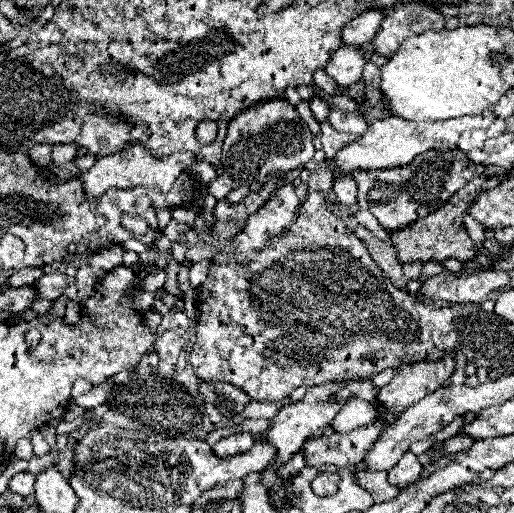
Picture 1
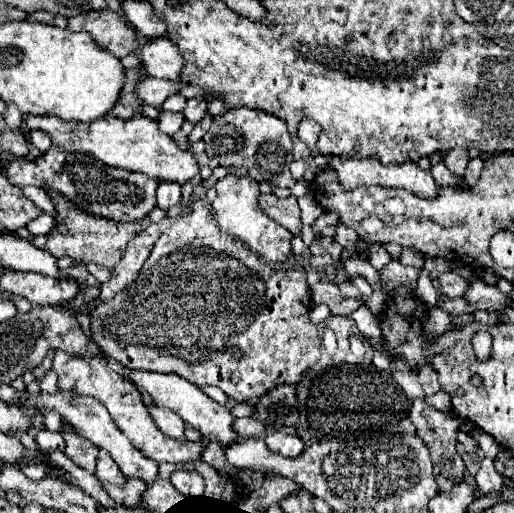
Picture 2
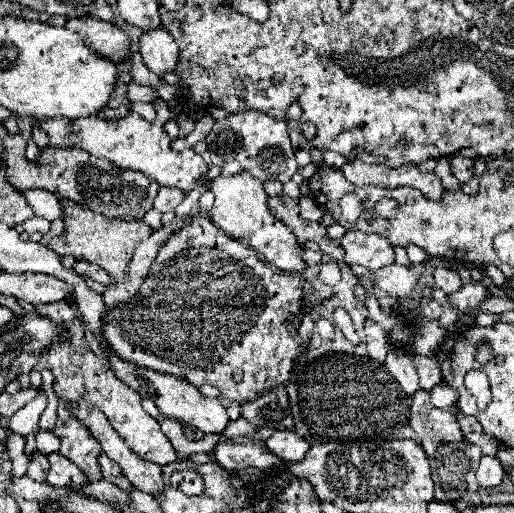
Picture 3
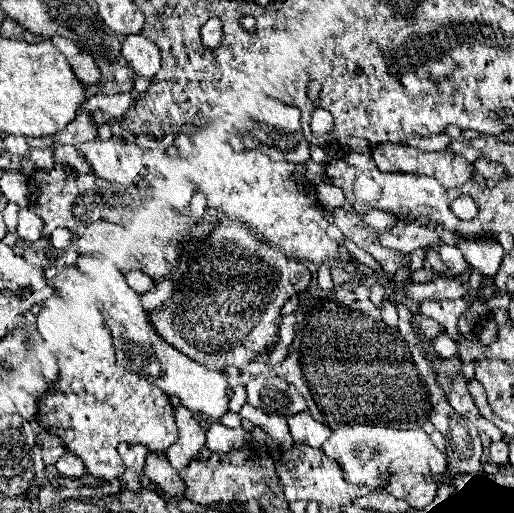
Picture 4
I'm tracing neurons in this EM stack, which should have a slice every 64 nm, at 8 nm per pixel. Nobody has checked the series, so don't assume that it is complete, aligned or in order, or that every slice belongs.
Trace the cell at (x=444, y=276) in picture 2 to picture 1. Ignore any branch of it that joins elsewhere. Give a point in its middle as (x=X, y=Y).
(x=50, y=287)

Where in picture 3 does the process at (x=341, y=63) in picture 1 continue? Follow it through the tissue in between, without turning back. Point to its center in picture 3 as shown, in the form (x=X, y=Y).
(x=160, y=52)

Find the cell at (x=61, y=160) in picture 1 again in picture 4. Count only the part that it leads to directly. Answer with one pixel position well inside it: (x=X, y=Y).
(x=491, y=170)

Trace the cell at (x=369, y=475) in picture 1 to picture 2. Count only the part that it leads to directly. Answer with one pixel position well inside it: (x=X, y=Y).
(x=130, y=496)

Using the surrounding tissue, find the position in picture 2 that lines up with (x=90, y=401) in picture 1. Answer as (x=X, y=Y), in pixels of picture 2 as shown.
(x=423, y=401)

